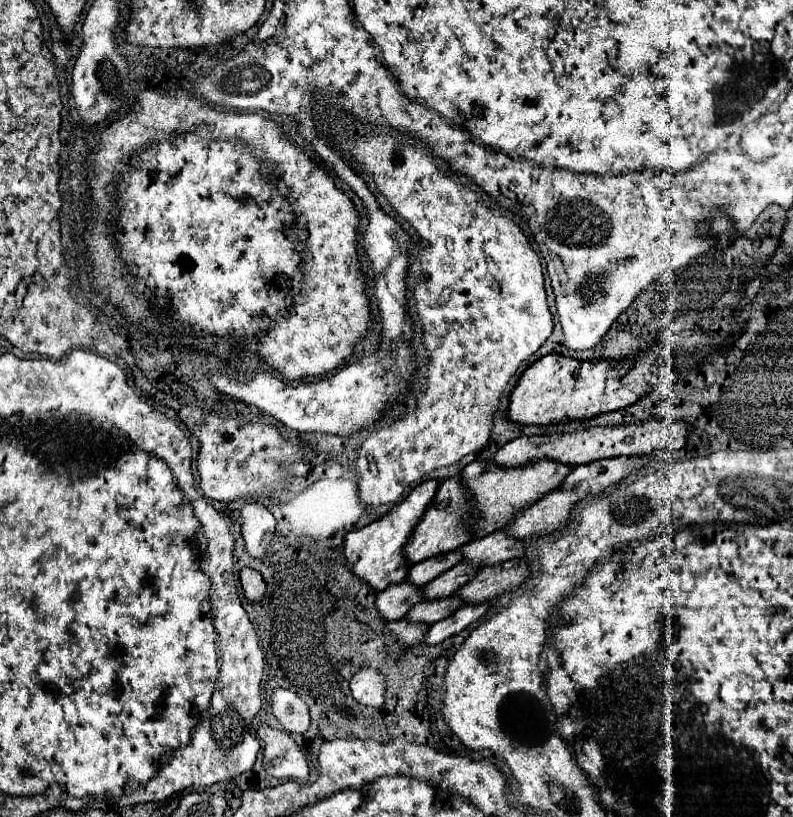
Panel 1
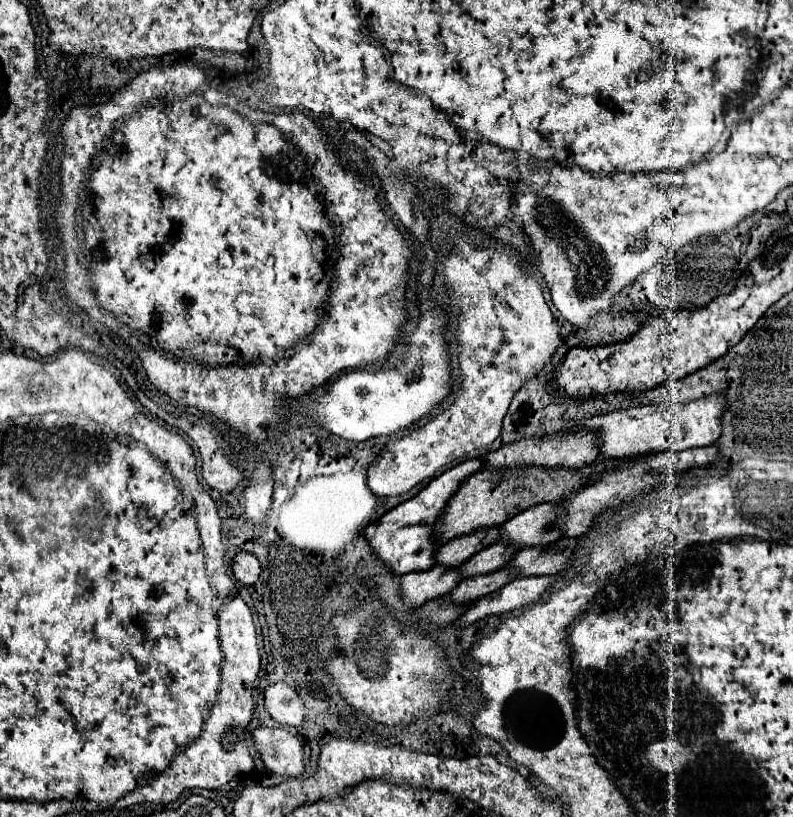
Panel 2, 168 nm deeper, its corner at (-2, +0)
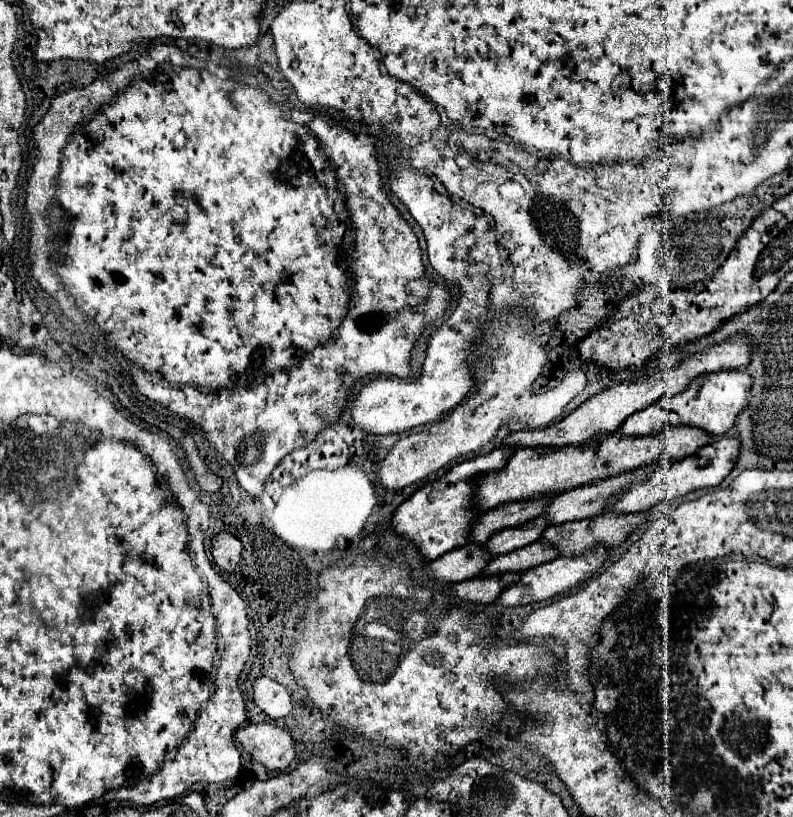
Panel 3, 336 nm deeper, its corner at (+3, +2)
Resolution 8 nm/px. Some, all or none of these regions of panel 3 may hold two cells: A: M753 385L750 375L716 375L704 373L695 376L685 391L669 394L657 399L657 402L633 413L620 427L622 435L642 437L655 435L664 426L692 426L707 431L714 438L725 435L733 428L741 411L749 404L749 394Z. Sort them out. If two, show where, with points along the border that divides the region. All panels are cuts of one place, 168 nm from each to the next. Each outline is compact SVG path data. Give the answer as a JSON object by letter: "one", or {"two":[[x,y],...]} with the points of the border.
{"A":"one"}

